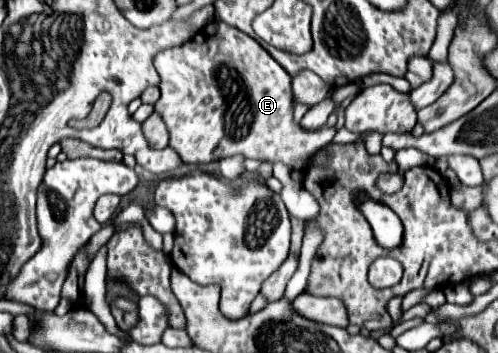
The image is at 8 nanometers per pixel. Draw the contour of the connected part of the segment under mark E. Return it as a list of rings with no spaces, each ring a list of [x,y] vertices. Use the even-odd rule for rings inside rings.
[[[212,19],[202,31],[180,47],[160,51],[154,59],[154,67],[160,75],[160,99],[154,109],[162,115],[168,133],[170,147],[180,155],[184,163],[200,165],[220,161],[224,157],[242,155],[258,159],[262,163],[284,163],[290,173],[296,171],[296,161],[310,159],[320,147],[334,139],[334,127],[324,125],[318,131],[306,131],[292,117],[290,99],[290,75],[272,59],[272,55],[250,35],[228,27],[226,23]]]

